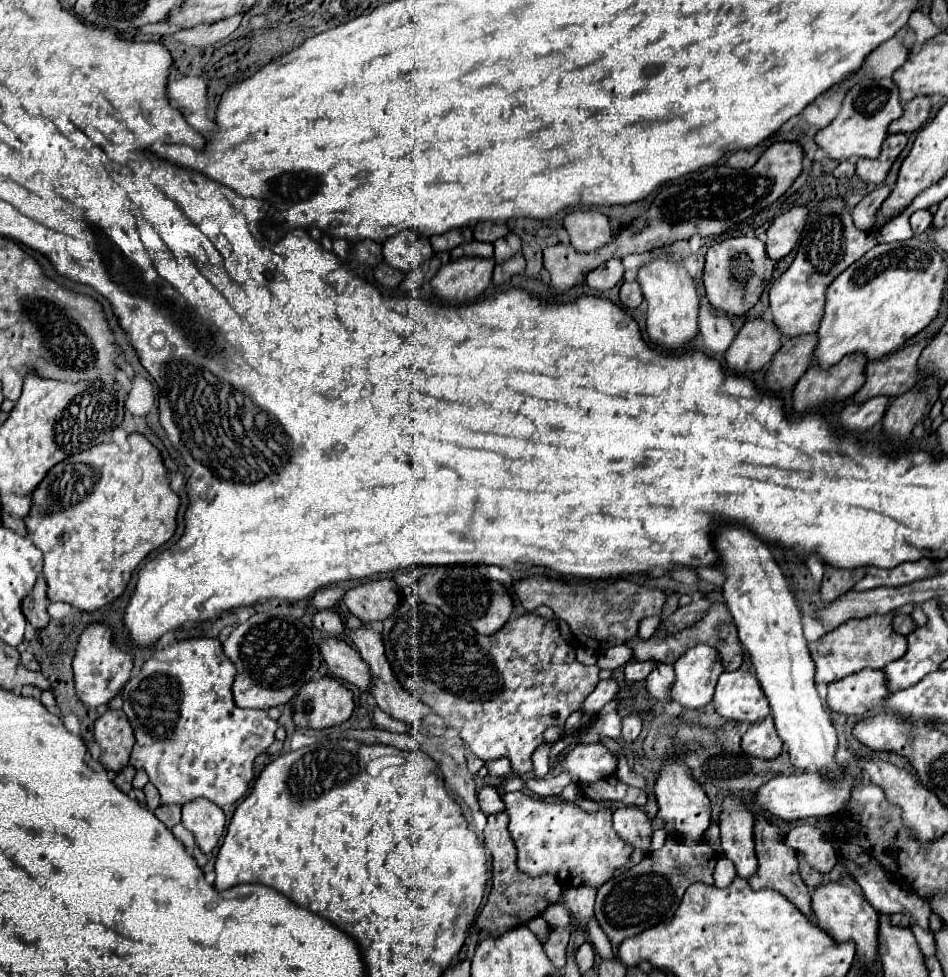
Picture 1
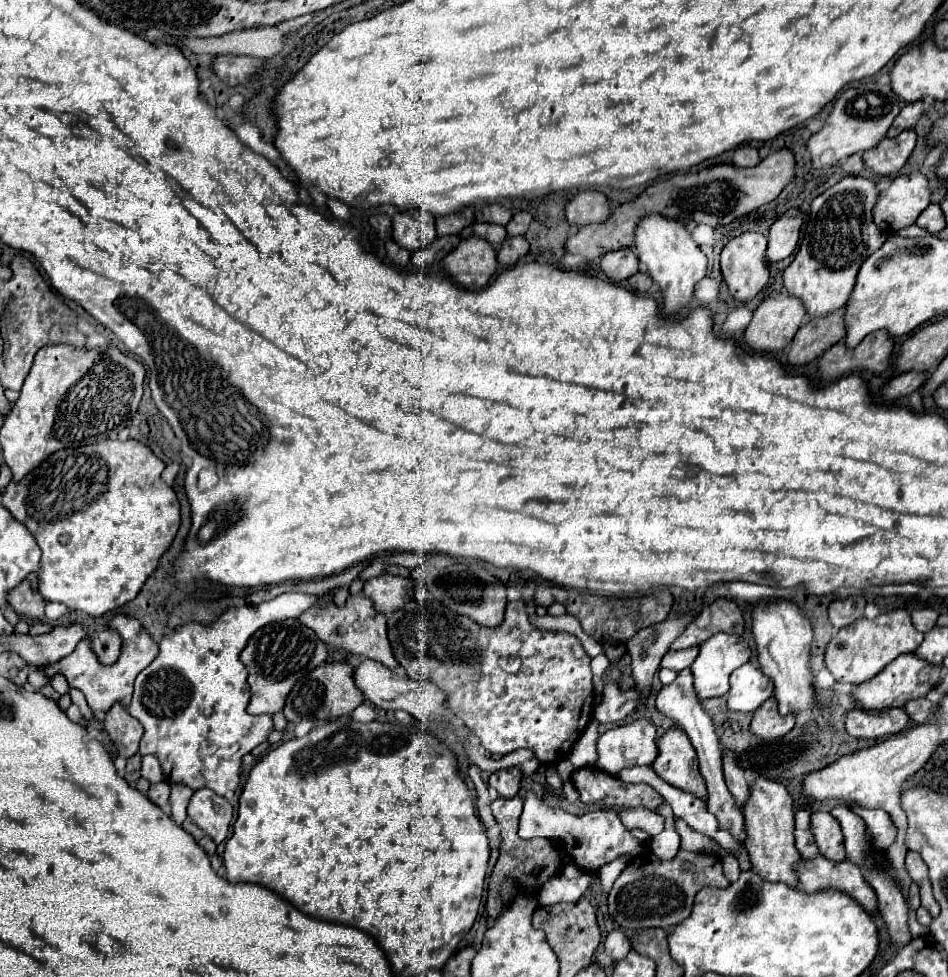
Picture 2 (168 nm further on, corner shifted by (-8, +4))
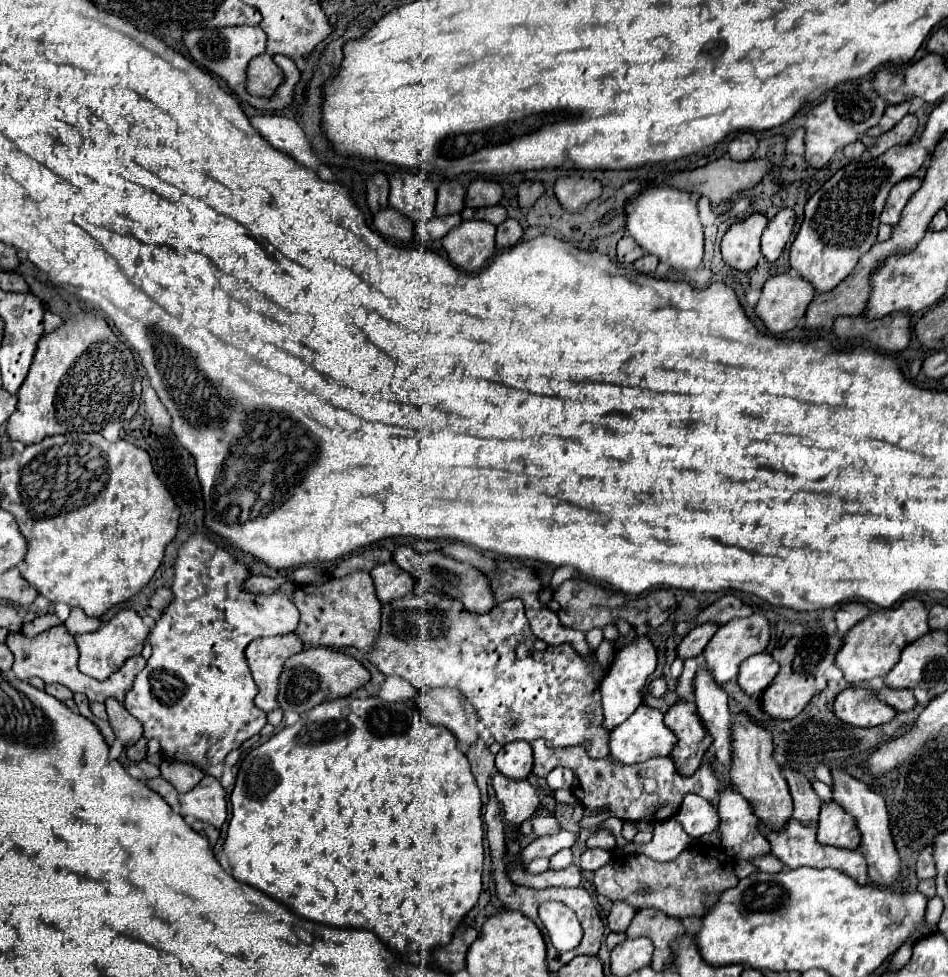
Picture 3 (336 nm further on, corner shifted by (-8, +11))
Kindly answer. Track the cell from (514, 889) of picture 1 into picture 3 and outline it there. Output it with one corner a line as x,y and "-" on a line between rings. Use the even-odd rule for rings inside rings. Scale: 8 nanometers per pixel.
496,774
492,786
498,802
502,804
504,818
514,826
520,826
538,806
536,790
528,784
528,780
508,780

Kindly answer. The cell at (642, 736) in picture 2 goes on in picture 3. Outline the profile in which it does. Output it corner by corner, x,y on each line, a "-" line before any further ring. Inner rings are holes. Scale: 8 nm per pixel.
640,704
628,720
624,720
620,726
616,726
610,732
610,740
608,740
610,756
622,764
636,764
636,762
646,762
656,756
668,756
676,742
676,736
664,726
662,718
664,716
660,710

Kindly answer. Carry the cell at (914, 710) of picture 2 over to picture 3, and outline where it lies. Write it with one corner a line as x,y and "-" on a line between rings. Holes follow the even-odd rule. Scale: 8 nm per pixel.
880,688
886,704
896,708
896,712
908,712
916,706
916,698
912,690
890,690
890,688

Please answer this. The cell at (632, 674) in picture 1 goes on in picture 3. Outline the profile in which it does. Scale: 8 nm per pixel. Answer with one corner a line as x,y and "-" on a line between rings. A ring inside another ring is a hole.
704,624
700,628
694,628
676,648
676,656
682,658
682,660
688,660
688,658
696,658
698,654
702,654
704,646
708,644
708,640
716,634
718,626
716,624

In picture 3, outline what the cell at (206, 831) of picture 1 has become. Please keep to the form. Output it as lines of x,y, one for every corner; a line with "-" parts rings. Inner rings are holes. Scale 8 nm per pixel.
204,776
194,790
186,792
180,798
180,804
181,815
188,825
202,821
212,824
214,828
220,828
228,816
226,790
212,776

